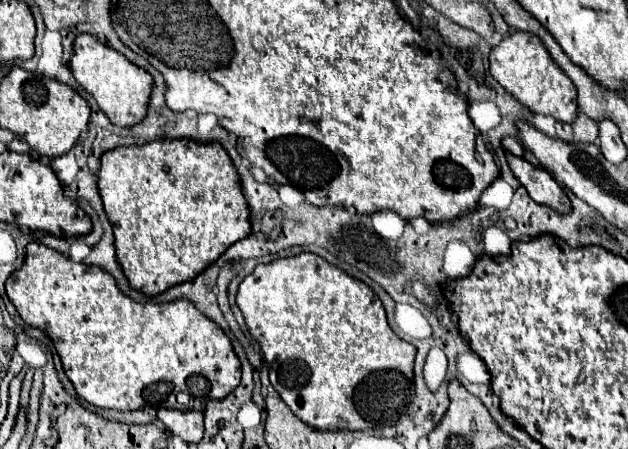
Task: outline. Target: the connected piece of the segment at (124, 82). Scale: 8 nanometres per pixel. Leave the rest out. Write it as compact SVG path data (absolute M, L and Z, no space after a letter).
M80 34L74 42L74 56L70 58L70 70L76 82L98 102L100 110L110 118L114 126L130 128L144 120L148 98L152 92L152 76L142 68L128 62L114 48L98 42L90 34Z

